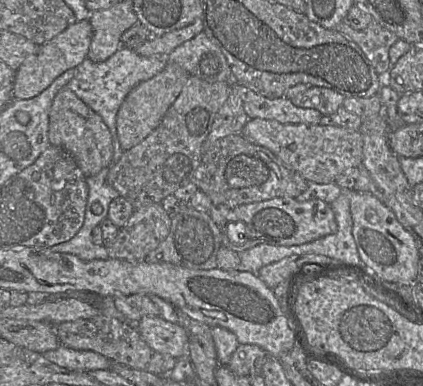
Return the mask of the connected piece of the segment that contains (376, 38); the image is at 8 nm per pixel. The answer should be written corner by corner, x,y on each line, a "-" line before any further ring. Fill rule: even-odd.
344,20
336,26
335,30
359,46
378,75
387,75
389,49
398,40
394,33
382,27
375,20
372,20
362,30
353,29
347,20

